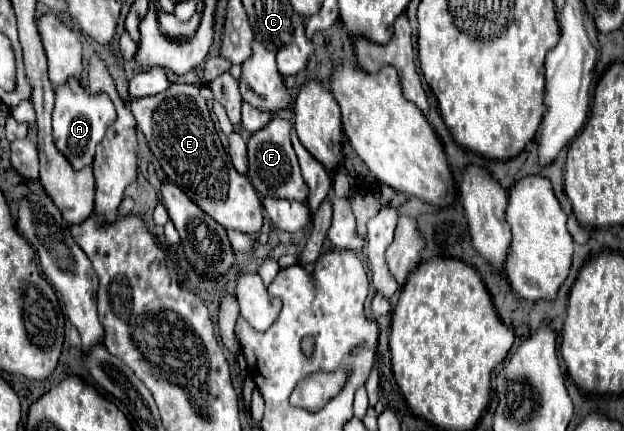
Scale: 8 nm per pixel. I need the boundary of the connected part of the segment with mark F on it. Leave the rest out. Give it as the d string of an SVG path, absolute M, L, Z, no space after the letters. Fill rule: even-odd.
M273 118L265 128L255 132L249 142L247 142L247 152L249 152L249 170L247 178L251 180L253 188L257 194L263 196L275 196L275 198L285 198L285 200L297 200L305 202L305 196L309 196L305 188L305 180L301 176L301 168L295 156L295 150L291 146L291 122L285 118Z

